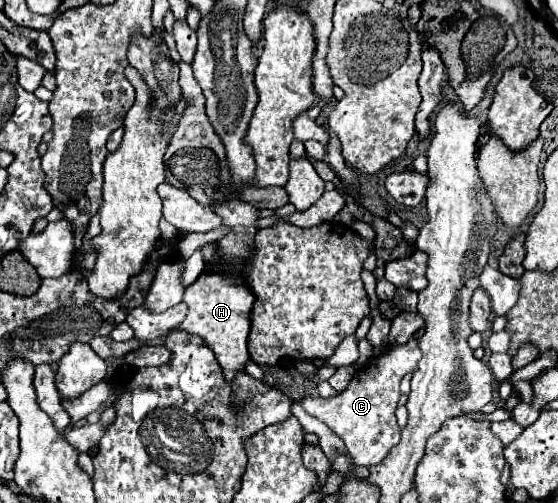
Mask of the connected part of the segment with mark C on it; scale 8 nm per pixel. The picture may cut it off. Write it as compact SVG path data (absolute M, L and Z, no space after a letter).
M410 340L404 346L388 346L386 356L378 356L376 364L362 368L360 372L356 372L356 376L350 380L348 388L340 394L336 394L334 398L304 398L302 406L308 414L312 414L314 418L322 420L346 446L346 450L350 452L350 456L354 458L356 466L372 466L372 464L380 464L388 452L392 450L392 446L396 446L400 442L400 428L396 424L396 404L400 398L400 380L404 378L404 374L412 374L418 366L418 358L422 356L418 342Z

